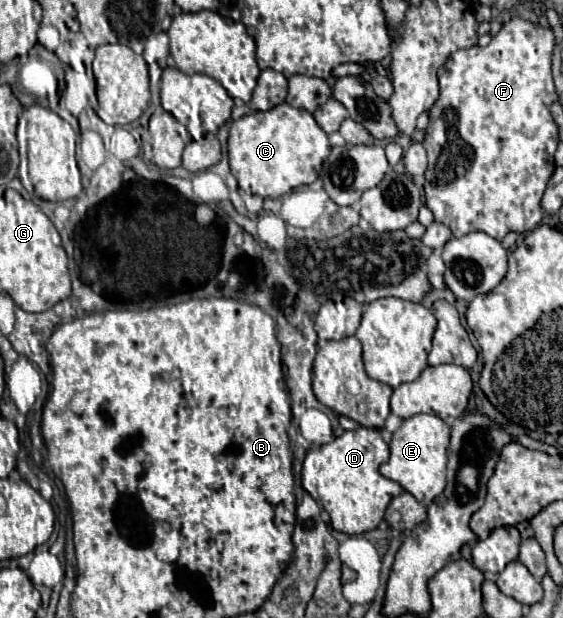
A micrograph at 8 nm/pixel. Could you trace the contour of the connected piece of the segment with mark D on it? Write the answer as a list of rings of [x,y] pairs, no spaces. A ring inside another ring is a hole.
[[[379,429],[345,431],[331,443],[309,449],[303,461],[303,487],[329,513],[335,531],[359,535],[375,529],[385,515],[393,497],[403,493],[403,487],[379,473],[379,465],[389,459],[389,445],[383,441]]]

